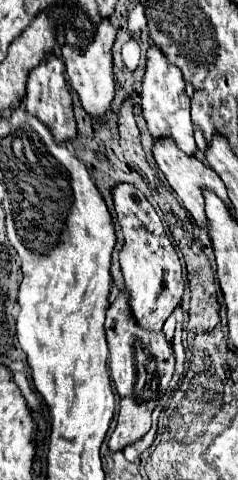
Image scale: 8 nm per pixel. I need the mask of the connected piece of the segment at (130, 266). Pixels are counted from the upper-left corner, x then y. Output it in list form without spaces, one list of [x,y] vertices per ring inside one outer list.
[[[121,182],[113,186],[111,194],[115,202],[117,222],[121,226],[123,240],[125,240],[119,254],[119,262],[125,276],[125,288],[131,294],[131,312],[143,328],[151,332],[161,330],[161,326],[165,324],[173,308],[181,304],[183,286],[185,286],[181,260],[175,252],[173,242],[165,234],[161,218],[157,216],[155,208],[149,204],[143,192],[139,192],[131,184]]]

